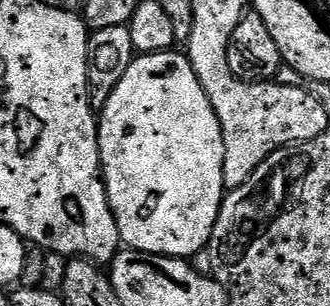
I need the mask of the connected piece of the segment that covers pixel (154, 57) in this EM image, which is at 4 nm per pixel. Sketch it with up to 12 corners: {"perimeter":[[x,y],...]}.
{"perimeter":[[184,52],[134,56],[100,110],[122,242],[190,259],[223,131]]}

